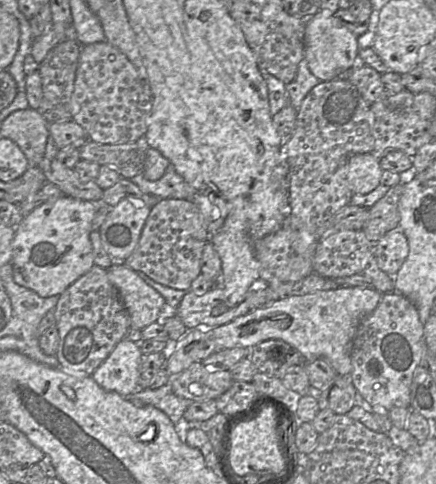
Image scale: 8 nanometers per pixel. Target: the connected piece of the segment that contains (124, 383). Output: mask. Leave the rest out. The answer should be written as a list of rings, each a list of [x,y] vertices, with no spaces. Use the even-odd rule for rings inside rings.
[[[123,338],[91,377],[105,391],[130,396],[138,392],[141,356],[139,345]]]

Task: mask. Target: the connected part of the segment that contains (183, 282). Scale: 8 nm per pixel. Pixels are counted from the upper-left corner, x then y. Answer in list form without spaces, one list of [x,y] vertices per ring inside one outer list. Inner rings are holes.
[[[162,199],[151,208],[138,244],[124,264],[136,272],[143,272],[159,284],[189,291],[192,281],[201,273],[201,257],[207,241],[210,241],[210,238],[204,228],[203,218],[193,202],[183,199]]]

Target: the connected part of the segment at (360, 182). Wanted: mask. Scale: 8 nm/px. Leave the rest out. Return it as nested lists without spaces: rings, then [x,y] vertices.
[[[374,153],[353,155],[348,162],[347,181],[354,194],[365,195],[380,185],[382,168]]]

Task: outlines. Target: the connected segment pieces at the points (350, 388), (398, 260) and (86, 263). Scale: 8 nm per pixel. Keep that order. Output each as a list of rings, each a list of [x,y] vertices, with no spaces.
[[[338,375],[318,399],[320,410],[331,410],[337,415],[347,414],[354,406],[357,390],[351,375]]]
[[[392,230],[374,244],[374,256],[379,268],[395,276],[409,254],[409,244],[401,230]]]
[[[63,195],[55,201],[48,201],[41,206],[35,208],[32,212],[24,216],[23,220],[15,229],[15,235],[12,242],[12,259],[13,277],[17,284],[26,287],[36,292],[40,297],[60,296],[72,283],[81,276],[86,274],[95,264],[93,256],[93,248],[90,240],[90,233],[93,219],[96,215],[96,202],[76,199],[70,196]]]

